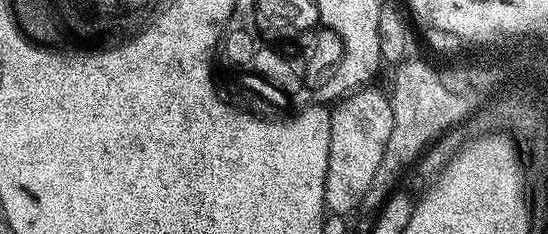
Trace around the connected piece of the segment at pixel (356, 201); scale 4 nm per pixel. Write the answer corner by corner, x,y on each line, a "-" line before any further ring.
361,87
347,94
332,109
324,203
333,213
348,215
351,209
364,205
364,196
382,163
382,155
394,127
391,100
372,88
376,87

